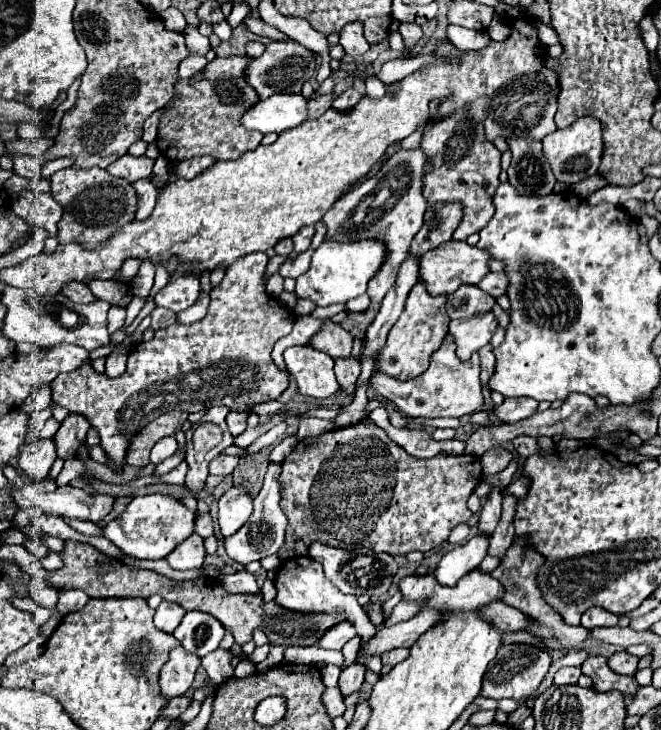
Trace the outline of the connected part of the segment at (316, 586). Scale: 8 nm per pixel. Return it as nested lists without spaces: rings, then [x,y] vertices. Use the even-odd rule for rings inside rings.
[[[296,556],[296,558],[290,558],[290,560],[284,560],[278,574],[276,574],[276,590],[278,590],[278,596],[276,596],[276,602],[282,606],[282,608],[288,608],[288,610],[294,610],[294,612],[316,612],[316,614],[344,614],[348,616],[348,620],[356,626],[358,630],[358,636],[360,636],[360,646],[364,646],[376,630],[376,626],[370,622],[370,618],[366,616],[366,612],[362,610],[362,606],[358,606],[358,600],[356,596],[350,596],[350,594],[342,594],[324,574],[322,574],[322,566],[318,562],[314,562],[310,556]]]

